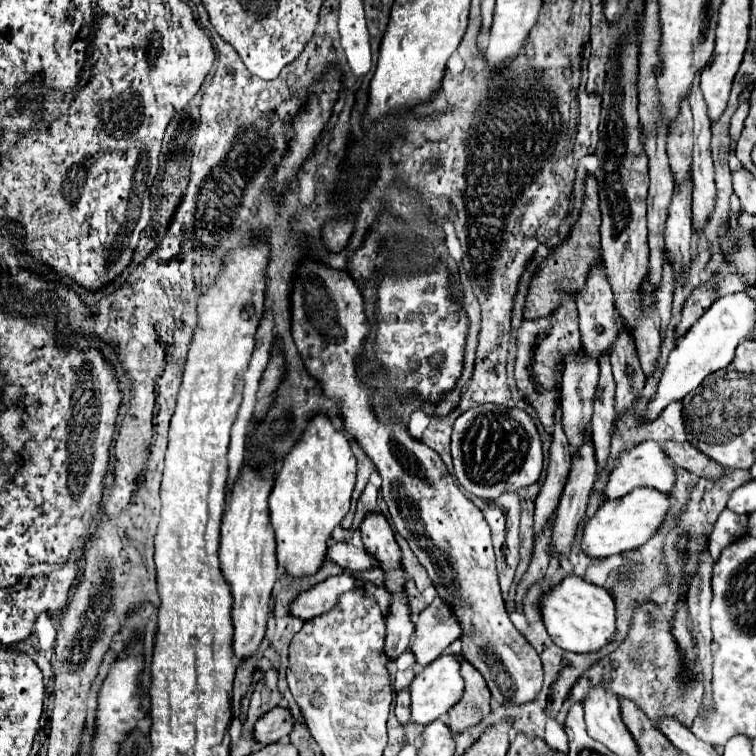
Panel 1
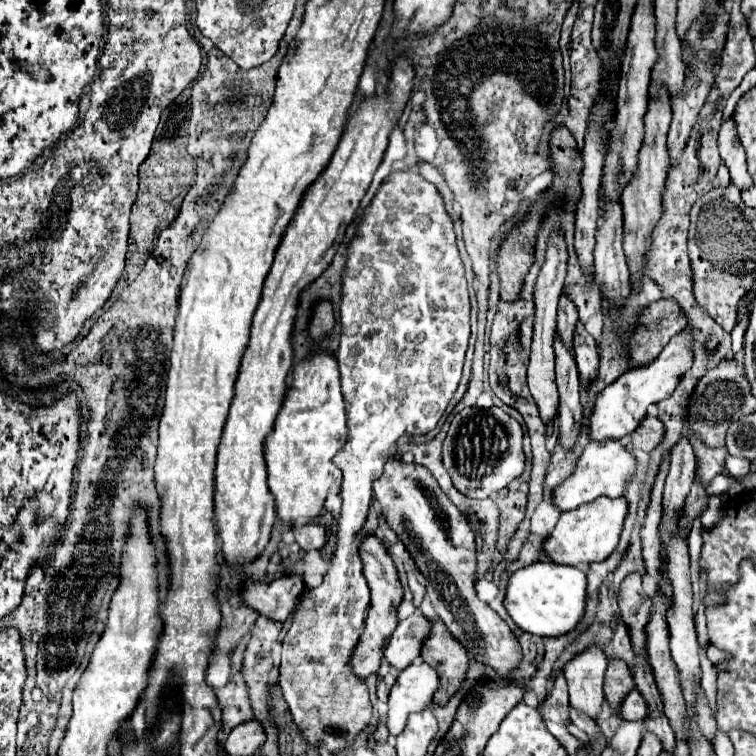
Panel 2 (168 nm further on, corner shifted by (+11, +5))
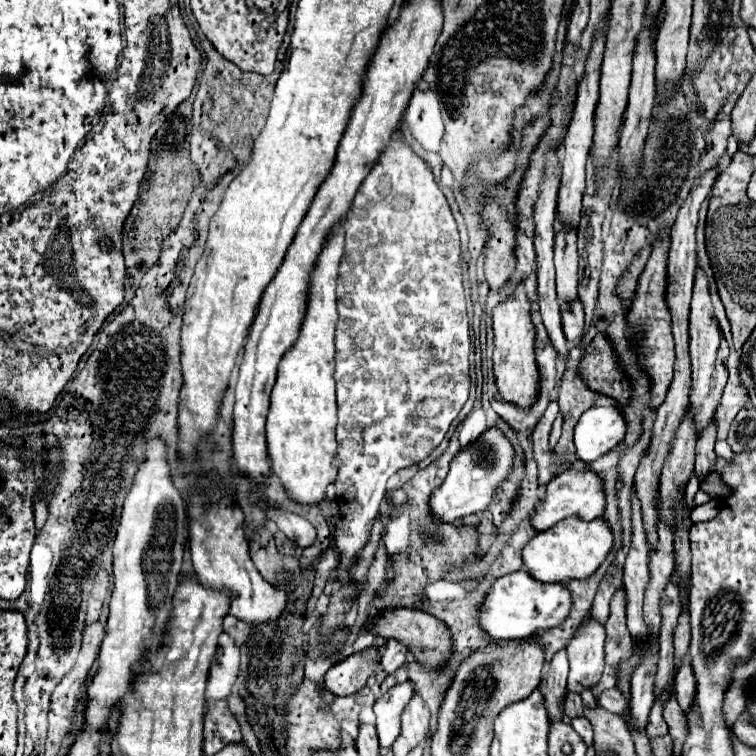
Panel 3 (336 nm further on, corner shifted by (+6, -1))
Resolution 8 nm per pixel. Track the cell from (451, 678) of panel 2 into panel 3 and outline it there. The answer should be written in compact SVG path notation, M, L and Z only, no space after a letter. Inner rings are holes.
M391 608L391 610L383 610L379 616L369 616L369 620L365 622L367 630L373 634L373 636L381 636L381 638L395 638L395 640L401 640L401 644L405 644L413 654L415 658L429 670L437 670L437 668L443 668L445 666L445 660L447 656L451 654L453 650L453 644L451 644L451 634L449 634L449 628L433 618L431 614L423 612L423 610L413 610L413 608Z

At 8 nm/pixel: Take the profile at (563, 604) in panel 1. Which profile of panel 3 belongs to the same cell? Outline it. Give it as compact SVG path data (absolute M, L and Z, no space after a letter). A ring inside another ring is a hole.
M511 572L507 576L499 576L489 592L485 594L481 606L479 606L479 628L485 632L489 640L509 640L509 638L523 638L531 636L533 632L545 632L549 628L559 626L571 610L571 594L567 592L565 584L541 584L527 576L527 572Z

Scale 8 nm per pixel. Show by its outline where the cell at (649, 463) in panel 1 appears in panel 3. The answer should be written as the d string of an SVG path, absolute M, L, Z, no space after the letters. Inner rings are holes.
M573 468L573 472L563 472L561 476L553 478L547 484L545 490L545 498L541 500L541 504L535 508L535 514L531 516L531 526L537 532L549 530L553 524L557 524L559 520L571 518L571 516L579 516L581 520L595 520L601 516L603 508L605 508L605 494L603 494L603 486L599 484L601 480L597 480L597 476L593 476L593 472L577 470Z

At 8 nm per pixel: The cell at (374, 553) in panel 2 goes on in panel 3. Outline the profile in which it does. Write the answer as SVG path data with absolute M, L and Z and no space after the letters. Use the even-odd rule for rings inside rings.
M367 648L331 666L331 670L323 676L323 686L335 696L355 694L365 686L367 678L377 670L377 666L379 666L379 650Z

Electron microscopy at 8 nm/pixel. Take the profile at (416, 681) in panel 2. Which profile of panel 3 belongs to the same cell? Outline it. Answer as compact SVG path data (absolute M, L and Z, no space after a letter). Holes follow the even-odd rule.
M411 682L397 684L389 688L381 698L377 698L373 710L375 710L375 726L377 726L377 738L381 748L391 748L391 744L397 740L401 732L401 712L405 704L409 704L415 688Z

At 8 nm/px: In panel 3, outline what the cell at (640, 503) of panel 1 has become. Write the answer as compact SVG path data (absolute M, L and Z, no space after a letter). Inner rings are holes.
M565 518L561 522L557 522L553 528L539 532L537 536L533 536L521 556L523 556L523 564L527 568L527 574L539 582L557 582L563 584L567 580L573 578L587 578L591 576L599 564L607 558L607 554L613 548L613 534L609 530L609 526L605 526L603 518L585 522L585 520L577 520L577 518Z

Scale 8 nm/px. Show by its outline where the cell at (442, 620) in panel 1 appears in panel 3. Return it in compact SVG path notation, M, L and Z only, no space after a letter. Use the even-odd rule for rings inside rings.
M387 640L387 644L381 650L381 660L379 660L381 670L385 670L389 674L389 672L395 672L397 668L401 668L405 664L405 652L407 652L407 648L399 640Z

